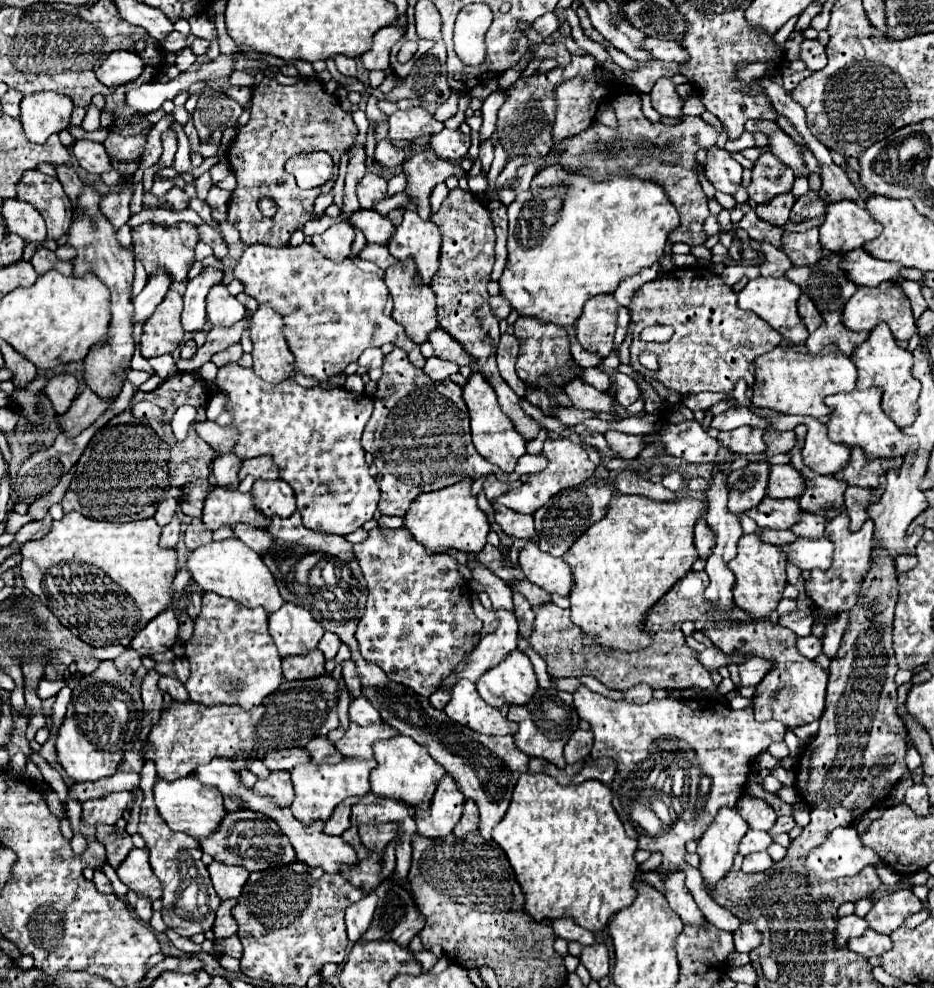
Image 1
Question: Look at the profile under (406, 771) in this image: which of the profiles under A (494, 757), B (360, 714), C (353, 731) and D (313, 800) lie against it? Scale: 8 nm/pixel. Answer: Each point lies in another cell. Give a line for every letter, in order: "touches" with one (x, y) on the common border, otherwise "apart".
A: touches (425, 748)
B: apart
C: touches (380, 739)
D: touches (370, 773)

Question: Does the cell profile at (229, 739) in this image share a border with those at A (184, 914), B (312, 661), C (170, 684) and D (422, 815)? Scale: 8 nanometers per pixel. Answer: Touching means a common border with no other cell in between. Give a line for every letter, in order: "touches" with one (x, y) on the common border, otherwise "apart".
A: touches (155, 765)
B: touches (303, 678)
C: touches (179, 700)
D: apart

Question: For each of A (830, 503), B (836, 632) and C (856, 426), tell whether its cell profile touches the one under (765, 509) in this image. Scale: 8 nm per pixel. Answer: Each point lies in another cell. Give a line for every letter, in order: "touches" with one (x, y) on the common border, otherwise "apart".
A: touches (799, 505)
B: apart
C: apart

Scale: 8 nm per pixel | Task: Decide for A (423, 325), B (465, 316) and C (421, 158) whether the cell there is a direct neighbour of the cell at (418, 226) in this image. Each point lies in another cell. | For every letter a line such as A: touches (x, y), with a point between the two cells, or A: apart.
A: touches (415, 268)
B: touches (439, 249)
C: touches (421, 217)

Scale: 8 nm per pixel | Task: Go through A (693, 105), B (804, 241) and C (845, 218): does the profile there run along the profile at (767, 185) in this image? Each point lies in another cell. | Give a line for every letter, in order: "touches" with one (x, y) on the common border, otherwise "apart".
A: apart
B: apart
C: apart

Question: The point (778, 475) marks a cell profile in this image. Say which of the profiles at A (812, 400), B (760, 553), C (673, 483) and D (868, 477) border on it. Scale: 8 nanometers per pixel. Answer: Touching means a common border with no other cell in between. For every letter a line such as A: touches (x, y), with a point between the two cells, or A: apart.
A: apart
B: apart
C: apart
D: apart

